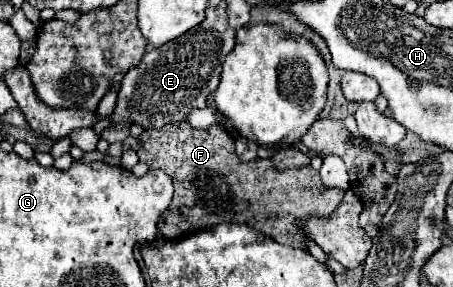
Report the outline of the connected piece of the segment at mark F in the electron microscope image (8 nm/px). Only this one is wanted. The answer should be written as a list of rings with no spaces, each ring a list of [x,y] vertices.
[[[188,123],[166,125],[164,129],[146,129],[140,137],[128,137],[124,143],[134,149],[138,159],[150,169],[162,169],[174,181],[172,203],[158,221],[158,229],[170,241],[180,239],[186,231],[206,229],[234,217],[282,245],[306,249],[306,235],[298,229],[296,221],[308,215],[328,217],[344,195],[338,189],[324,187],[318,171],[310,165],[276,171],[270,159],[240,163],[234,151],[234,141],[224,127],[198,131]]]

